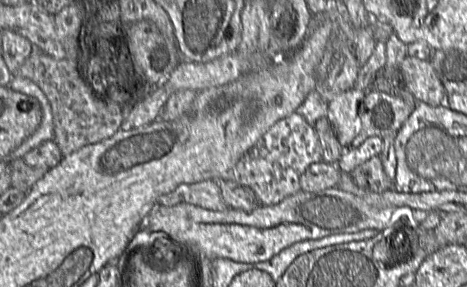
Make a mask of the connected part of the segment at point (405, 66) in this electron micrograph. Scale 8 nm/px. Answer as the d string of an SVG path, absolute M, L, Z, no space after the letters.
M407 56L399 66L405 89L411 92L417 102L432 107L445 104L448 94L429 60Z

